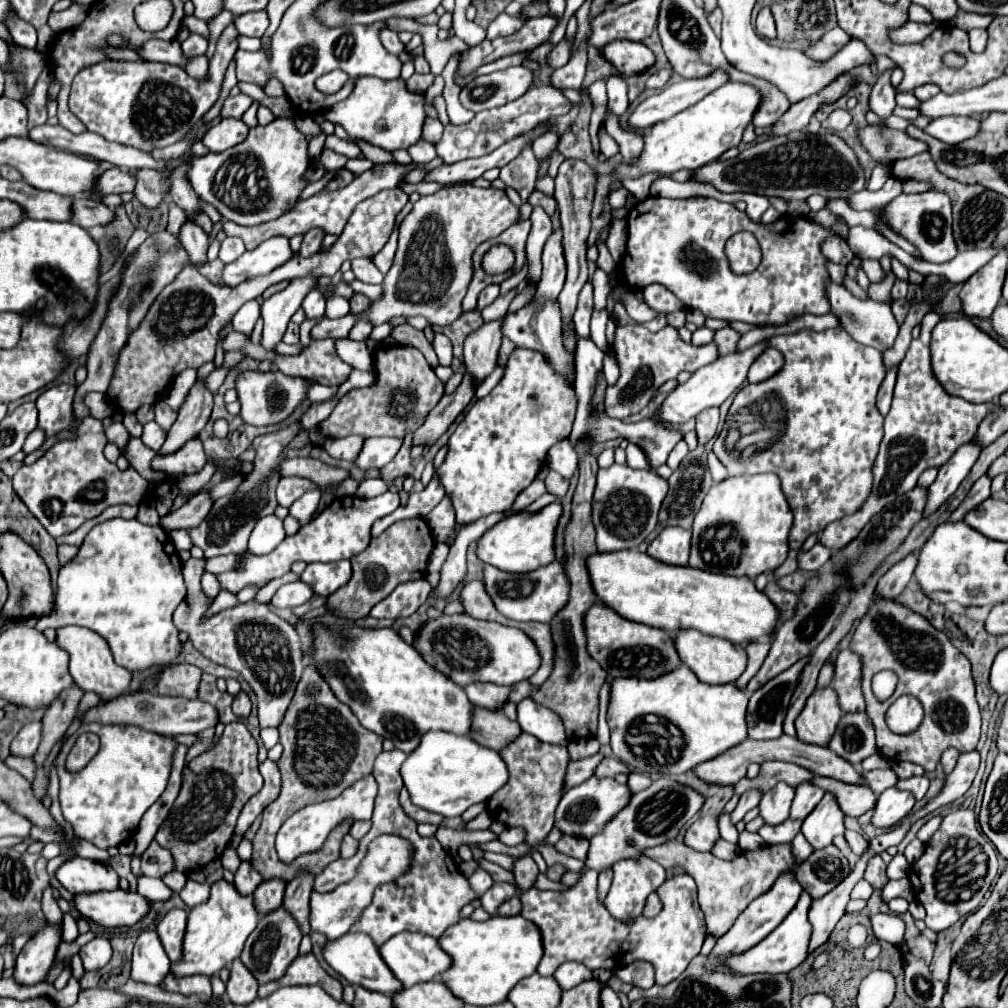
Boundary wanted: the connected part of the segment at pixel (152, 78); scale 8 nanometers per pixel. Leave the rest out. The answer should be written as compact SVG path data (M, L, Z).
M233 24L223 30L203 80L191 78L179 66L147 60L105 60L83 68L73 78L69 108L89 132L97 132L105 136L105 140L113 140L141 152L153 152L175 144L193 132L203 114L219 100L225 70L237 52L237 34L239 32Z

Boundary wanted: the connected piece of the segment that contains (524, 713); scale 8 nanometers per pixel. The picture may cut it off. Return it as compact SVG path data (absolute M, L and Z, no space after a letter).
M521 700L517 704L517 722L523 728L523 732L533 734L543 742L563 746L569 744L561 718L555 712L547 710L545 706L537 704L535 700Z

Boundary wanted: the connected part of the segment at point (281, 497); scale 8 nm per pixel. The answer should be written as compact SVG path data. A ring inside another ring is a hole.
M299 476L281 478L279 484L277 484L277 500L279 500L281 506L289 508L307 490L321 490L321 488L309 478L299 478Z

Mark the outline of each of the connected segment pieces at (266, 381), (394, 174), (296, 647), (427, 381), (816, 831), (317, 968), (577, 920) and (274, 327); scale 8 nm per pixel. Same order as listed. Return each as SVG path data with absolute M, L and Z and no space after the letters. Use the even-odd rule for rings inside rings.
M243 370L235 380L237 398L241 402L241 418L253 426L269 426L285 420L295 406L307 396L307 382L303 378L285 376L283 372L253 372Z
M435 158L427 164L399 164L399 162L385 162L385 164L375 164L371 170L359 174L349 186L337 190L337 192L319 192L315 196L311 196L309 200L303 200L299 202L293 212L287 212L285 216L281 216L281 220L269 220L265 224L257 224L257 226L239 226L239 224L233 224L233 222L225 222L223 224L223 232L227 236L239 236L243 242L245 242L245 248L247 250L253 250L257 248L261 242L265 242L267 238L273 238L273 236L295 236L295 234L303 234L311 228L323 228L327 234L341 234L349 216L353 214L353 208L357 204L361 204L363 200L375 196L377 192L381 190L387 190L387 188L397 188L399 182L403 180L405 174L409 174L411 170L415 168L421 168L421 170L433 170L437 166L441 166L443 160L441 158Z
M189 558L187 562L183 562L187 596L173 612L173 624L177 626L177 630L189 634L191 644L205 658L231 670L237 670L245 678L245 682L253 688L257 696L261 726L279 726L303 672L299 634L293 624L289 624L271 610L269 602L257 600L237 604L205 620L203 616L213 604L213 598L209 598L201 588L205 562L207 558Z
M387 344L373 352L373 370L377 374L375 384L367 388L353 388L343 396L331 416L319 424L319 430L327 438L345 436L393 436L405 438L413 434L437 406L443 396L443 382L435 376L433 368L413 346Z
M825 794L825 798L817 804L811 816L803 820L801 826L801 834L809 840L813 850L829 846L831 840L843 832L845 832L843 812L831 794Z
M313 952L309 954L299 954L297 960L293 960L293 964L289 964L285 976L281 976L281 980L271 980L269 984L259 986L259 996L269 996L273 990L277 990L279 986L303 986L303 984L319 984L331 998L335 1000L343 1000L343 986L337 978L329 976L323 966L319 964L319 960L313 956Z
M581 872L575 886L567 890L539 890L531 888L521 894L521 916L535 922L543 934L545 954L537 972L553 976L553 972L567 960L583 962L589 970L609 968L615 970L635 960L645 960L655 966L655 983L665 985L675 980L701 952L707 928L703 912L697 904L695 880L689 874L665 880L657 890L663 910L655 918L639 916L635 922L623 924L615 920L603 904L597 902L597 872Z
M305 276L291 280L289 286L271 298L265 298L261 304L261 316L263 316L263 342L267 350L273 350L277 342L281 342L287 324L291 316L301 308L303 298L309 290L313 290L319 284L319 276Z

